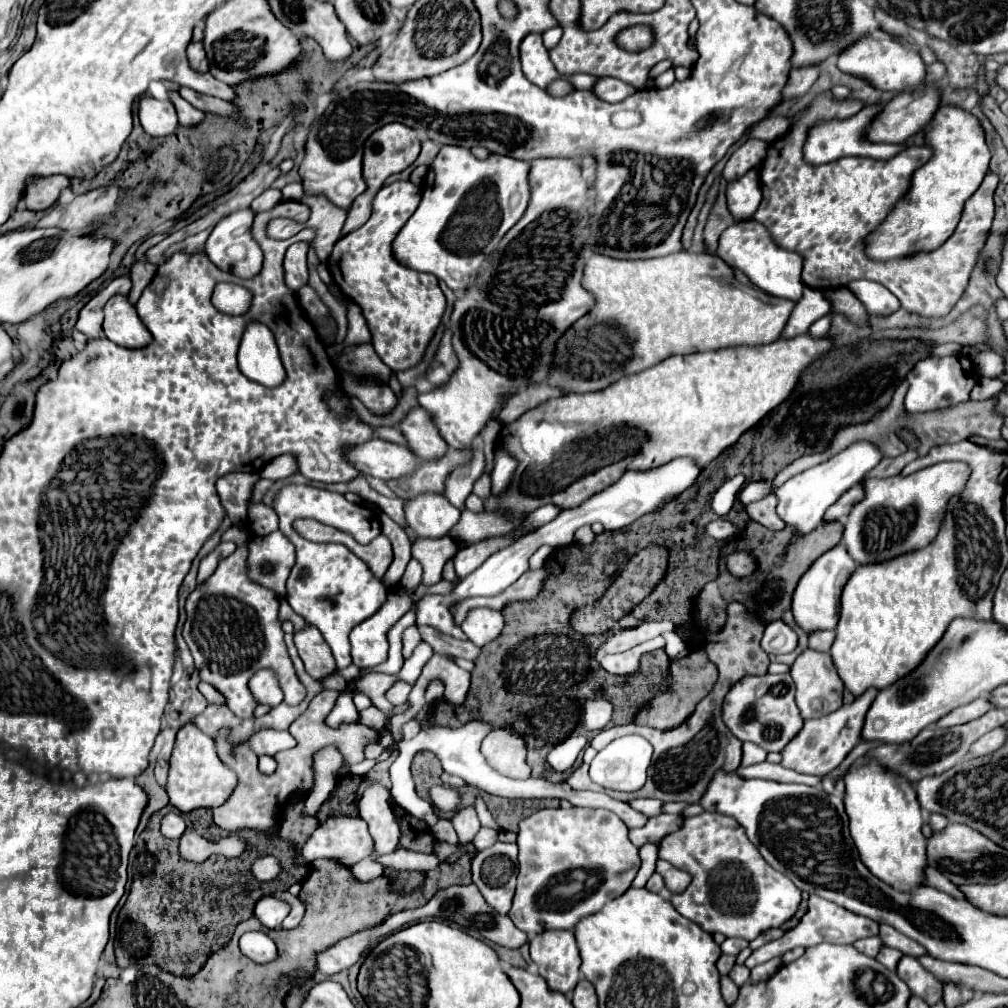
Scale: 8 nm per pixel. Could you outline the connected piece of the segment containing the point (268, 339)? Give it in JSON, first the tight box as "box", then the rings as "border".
{"box":[239,321,287,387],"border":[[[259,321],[247,323],[239,345],[239,369],[265,387],[279,387],[287,379],[275,337],[267,325]]]}

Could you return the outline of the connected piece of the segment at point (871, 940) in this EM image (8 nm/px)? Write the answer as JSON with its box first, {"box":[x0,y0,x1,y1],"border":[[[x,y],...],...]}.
{"box":[853,937,883,957],"border":[[[867,937],[867,939],[855,941],[853,947],[855,947],[857,951],[869,955],[869,957],[877,957],[877,953],[879,953],[881,947],[883,947],[883,941],[881,941],[881,937]]]}

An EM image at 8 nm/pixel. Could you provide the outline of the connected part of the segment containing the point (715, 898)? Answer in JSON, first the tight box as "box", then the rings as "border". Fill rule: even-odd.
{"box":[645,813,801,941],"border":[[[701,813],[685,819],[683,827],[667,835],[659,845],[659,859],[687,871],[693,879],[683,893],[673,893],[665,887],[663,877],[653,873],[645,887],[661,895],[683,917],[697,923],[707,933],[723,933],[725,937],[753,941],[759,933],[781,927],[795,915],[801,903],[801,891],[791,879],[767,865],[747,839],[743,827],[727,815]]]}

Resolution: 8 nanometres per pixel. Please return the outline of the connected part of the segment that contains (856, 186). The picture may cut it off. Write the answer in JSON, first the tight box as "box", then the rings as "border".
{"box":[753,93,999,317],"border":[[[823,93],[811,103],[797,125],[793,125],[789,135],[769,145],[761,169],[763,203],[753,219],[769,229],[779,247],[803,257],[803,281],[807,287],[827,291],[845,287],[855,279],[869,279],[885,285],[909,313],[917,313],[921,317],[945,317],[967,289],[979,251],[989,237],[995,217],[993,191],[999,179],[993,173],[983,179],[981,187],[965,201],[955,233],[939,247],[939,251],[885,263],[867,259],[863,255],[863,237],[883,221],[883,215],[887,215],[887,211],[895,205],[895,199],[909,189],[911,173],[931,157],[931,149],[909,147],[887,161],[843,157],[817,167],[807,165],[801,151],[805,131],[815,127],[819,121],[827,121],[827,117],[853,117],[861,111],[861,107],[863,103],[859,101],[833,101],[831,93]]]}

